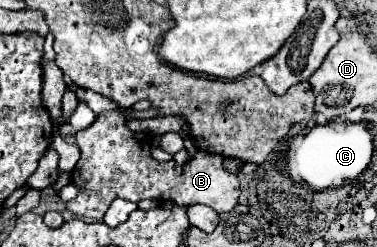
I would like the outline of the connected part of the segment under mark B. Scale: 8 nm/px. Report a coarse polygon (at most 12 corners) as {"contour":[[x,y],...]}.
{"contour":[[117,112],[77,132],[67,202],[103,220],[113,198],[231,212],[239,180],[219,154],[157,162]]}

